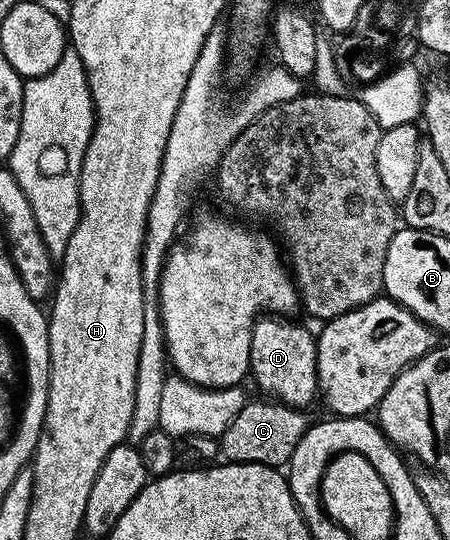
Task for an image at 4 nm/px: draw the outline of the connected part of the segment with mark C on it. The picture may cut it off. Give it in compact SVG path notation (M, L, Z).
M273 399L246 402L233 423L218 438L220 458L228 464L257 463L271 468L284 468L291 460L297 443L309 424L306 412L282 405Z

